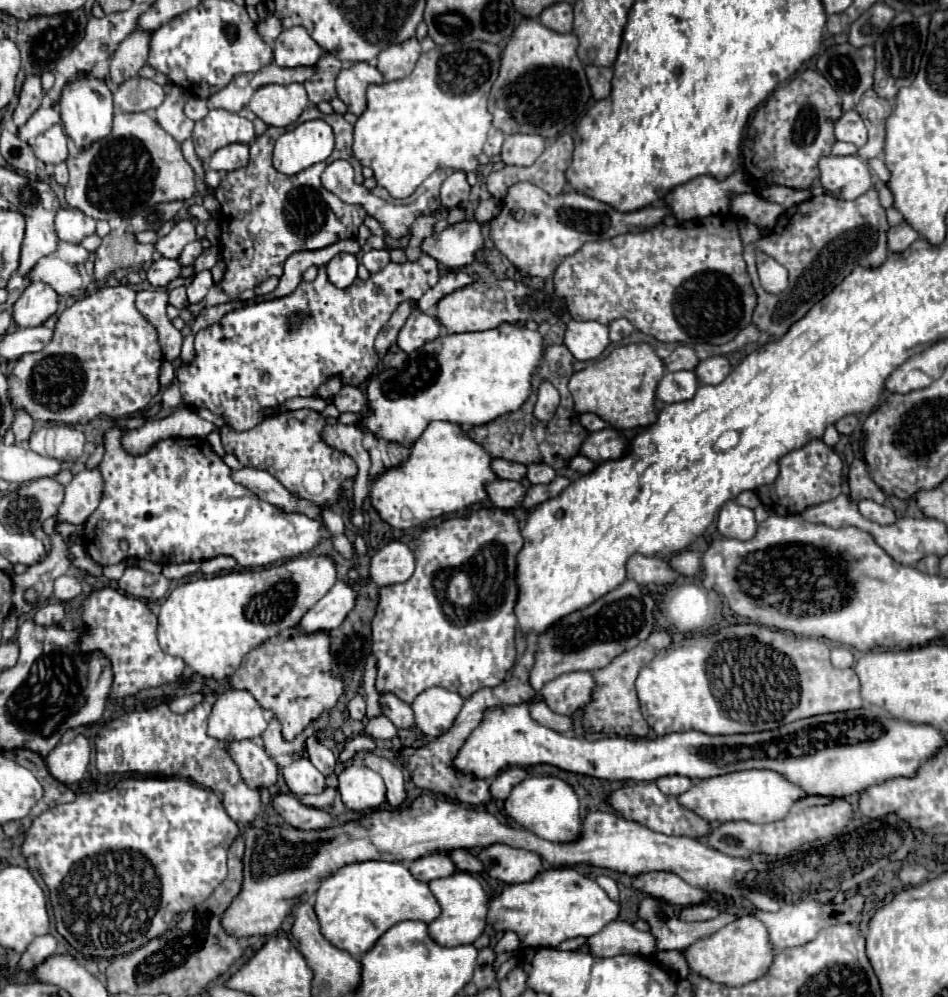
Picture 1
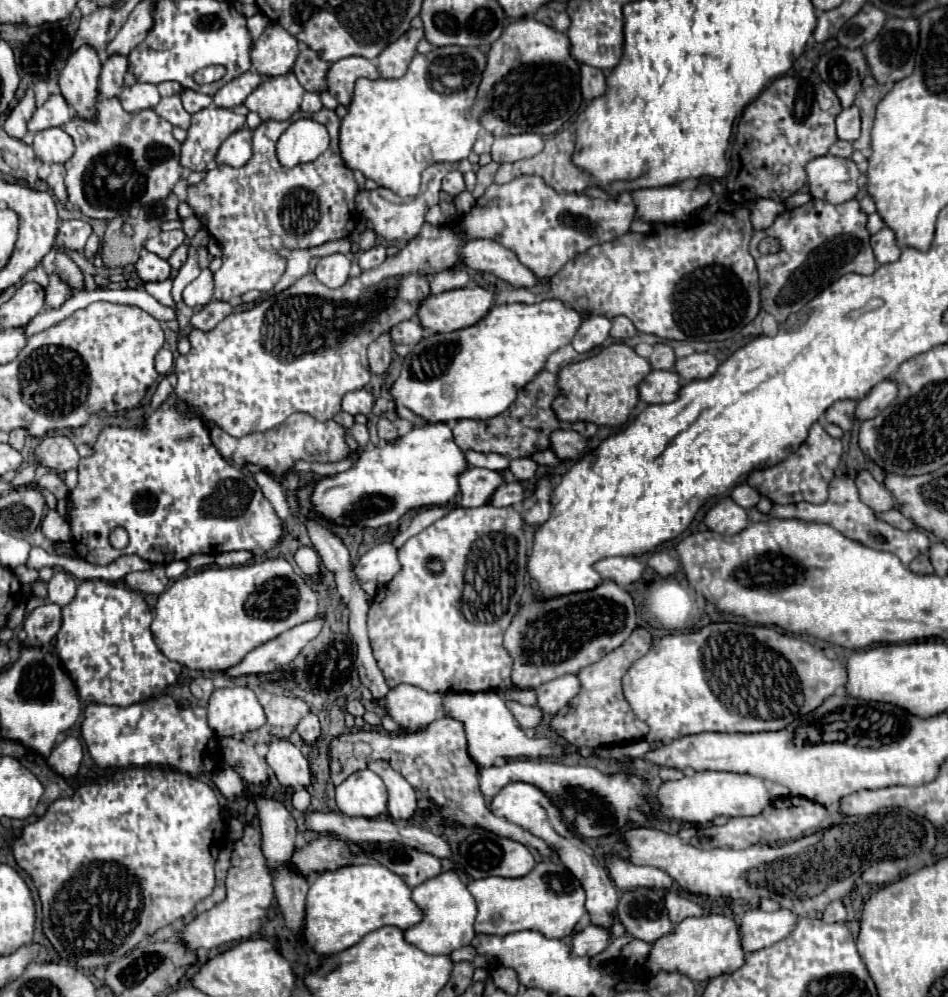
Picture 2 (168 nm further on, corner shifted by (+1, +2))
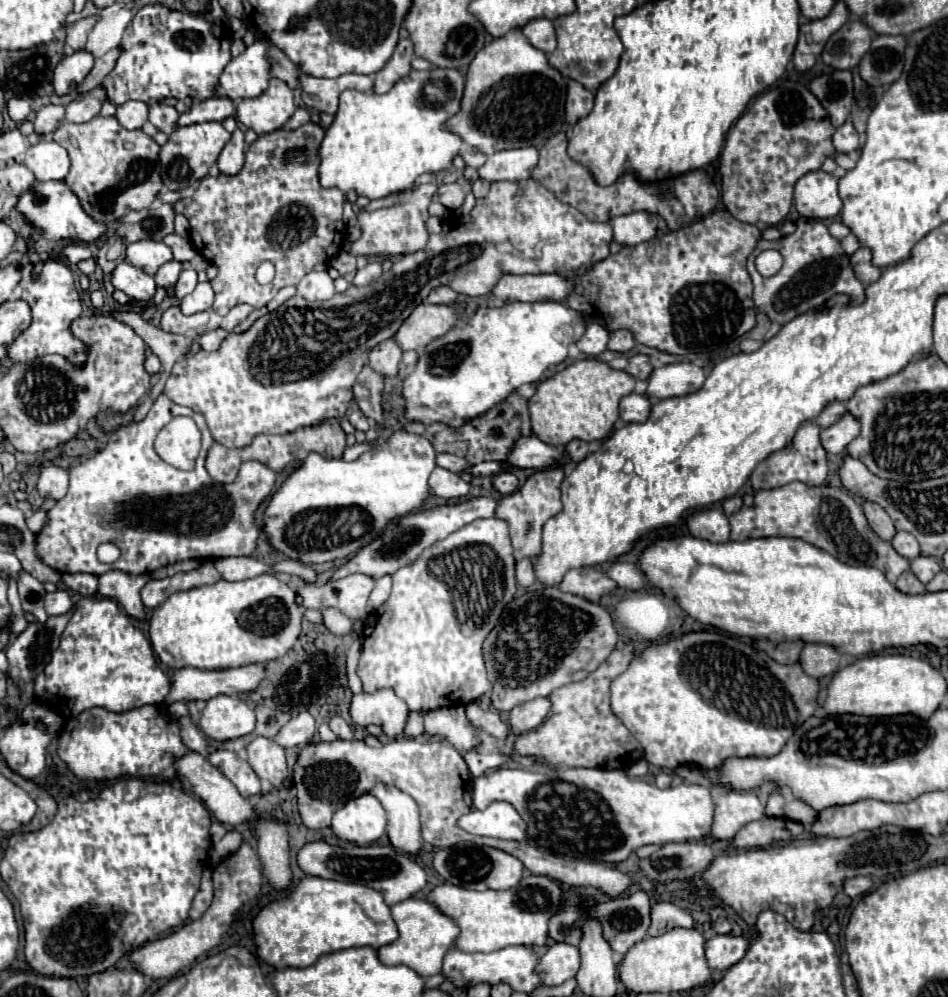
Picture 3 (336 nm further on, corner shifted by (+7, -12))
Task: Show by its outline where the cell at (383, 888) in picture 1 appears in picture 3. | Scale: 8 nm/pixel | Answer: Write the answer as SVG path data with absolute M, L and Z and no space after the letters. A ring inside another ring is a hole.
M306 876L288 896L268 904L254 918L258 956L274 968L306 968L322 954L356 946L386 946L398 940L398 928L382 894L356 882Z

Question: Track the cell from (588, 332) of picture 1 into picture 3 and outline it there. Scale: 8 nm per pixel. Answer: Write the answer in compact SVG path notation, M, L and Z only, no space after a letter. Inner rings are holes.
M590 324L580 342L576 342L580 352L584 352L586 356L598 356L600 352L606 350L606 344L608 344L608 330L602 328L600 324Z

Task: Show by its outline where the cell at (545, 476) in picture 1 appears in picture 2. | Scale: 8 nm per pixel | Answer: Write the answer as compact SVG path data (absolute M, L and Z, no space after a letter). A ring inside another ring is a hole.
M526 458L526 460L510 460L510 472L514 474L514 478L516 480L530 480L530 478L534 478L534 474L536 474L536 468L538 468L538 464L534 462L534 460L530 460L530 458Z

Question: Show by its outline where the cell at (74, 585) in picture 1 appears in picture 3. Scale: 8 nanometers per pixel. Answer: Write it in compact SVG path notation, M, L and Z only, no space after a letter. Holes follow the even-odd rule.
M58 588L56 592L46 594L46 598L44 598L44 608L46 608L46 614L48 614L48 616L62 616L62 614L70 612L70 608L72 608L72 598L70 598L68 590Z

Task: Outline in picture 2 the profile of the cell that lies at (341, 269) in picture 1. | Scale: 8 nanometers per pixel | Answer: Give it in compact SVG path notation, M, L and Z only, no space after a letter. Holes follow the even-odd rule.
M330 254L318 260L314 274L316 278L328 286L328 288L338 288L348 280L348 272L350 272L350 260L344 254Z

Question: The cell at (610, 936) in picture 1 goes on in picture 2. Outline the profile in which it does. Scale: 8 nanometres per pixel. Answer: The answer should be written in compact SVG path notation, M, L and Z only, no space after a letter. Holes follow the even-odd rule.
M586 926L580 932L576 932L572 936L572 944L570 944L570 952L574 952L574 956L596 956L600 954L608 944L612 942L612 934L608 930L602 930L598 926Z

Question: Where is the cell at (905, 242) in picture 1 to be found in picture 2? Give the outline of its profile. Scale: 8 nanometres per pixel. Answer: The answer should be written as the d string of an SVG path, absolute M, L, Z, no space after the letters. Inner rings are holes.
M882 228L878 234L872 234L870 244L874 248L874 256L876 256L878 264L888 264L888 262L898 260L900 252L902 252L896 244L894 232L888 230L888 228Z

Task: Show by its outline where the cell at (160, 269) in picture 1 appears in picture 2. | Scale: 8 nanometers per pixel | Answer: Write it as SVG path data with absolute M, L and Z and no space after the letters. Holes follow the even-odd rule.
M142 252L134 264L136 274L142 282L162 282L170 278L170 264L152 252Z

